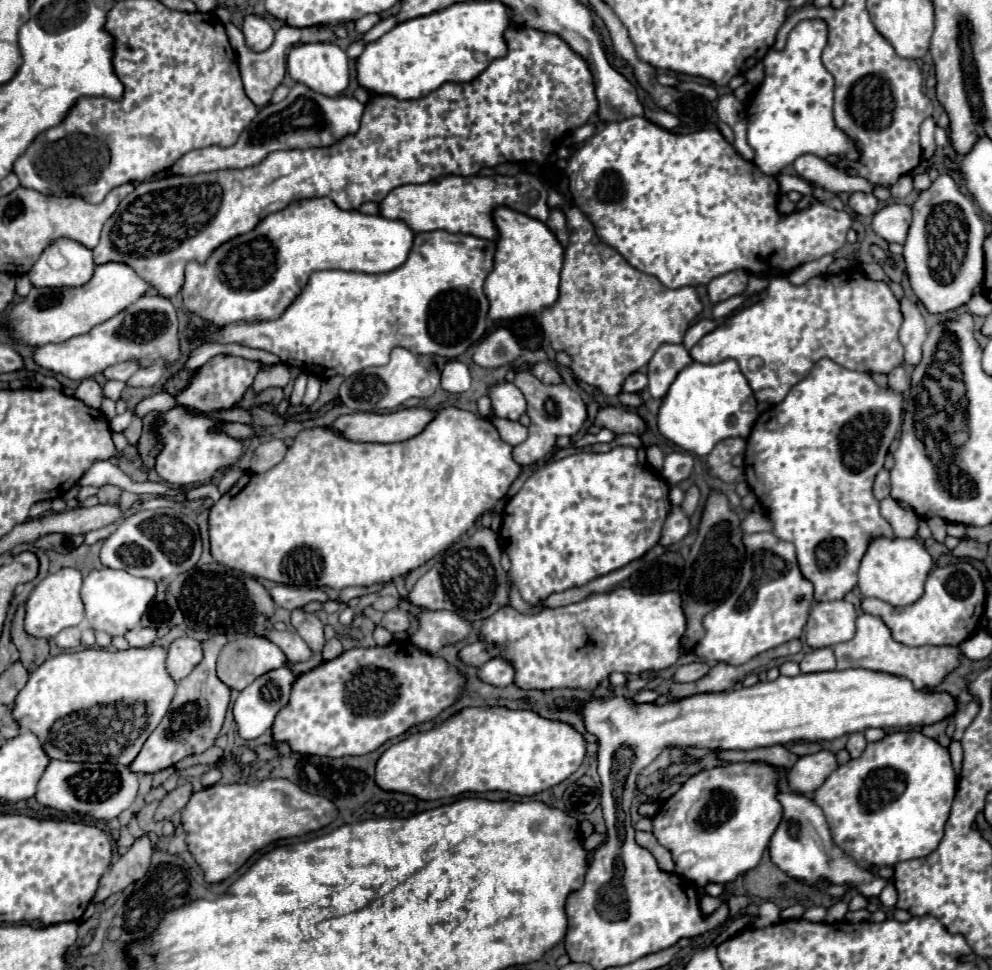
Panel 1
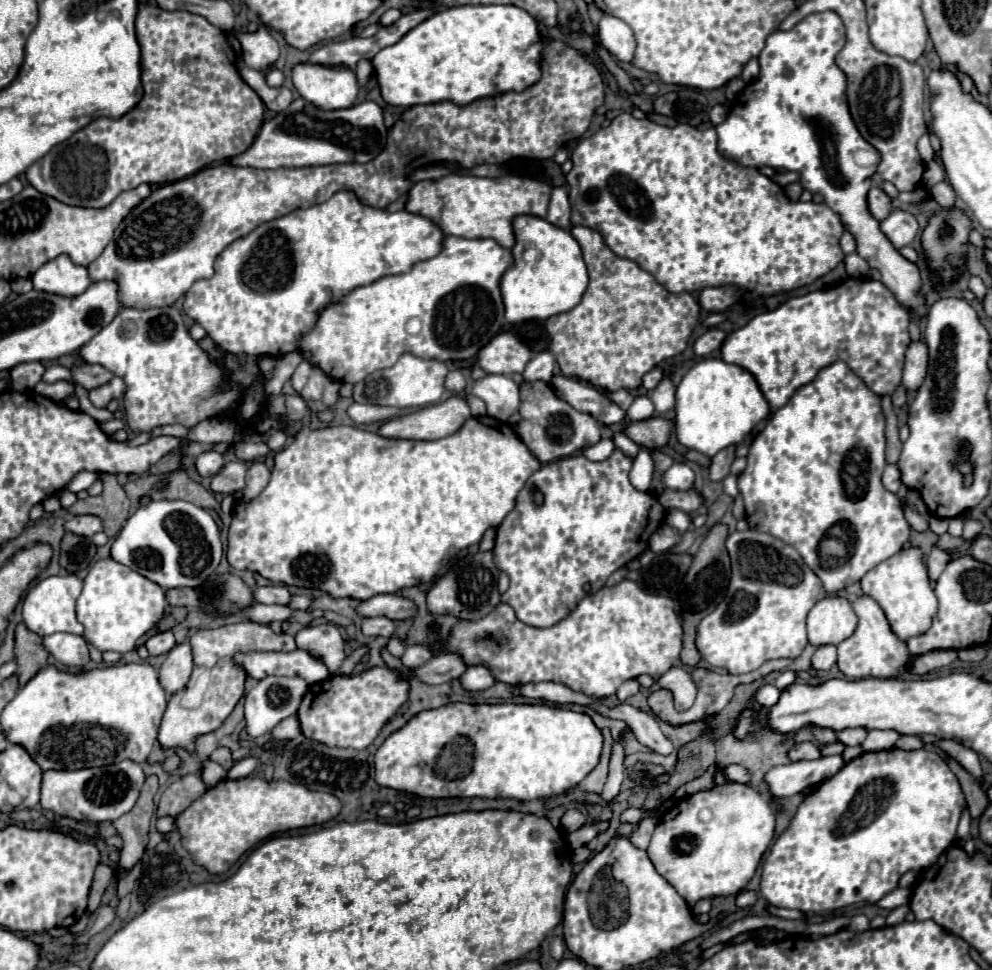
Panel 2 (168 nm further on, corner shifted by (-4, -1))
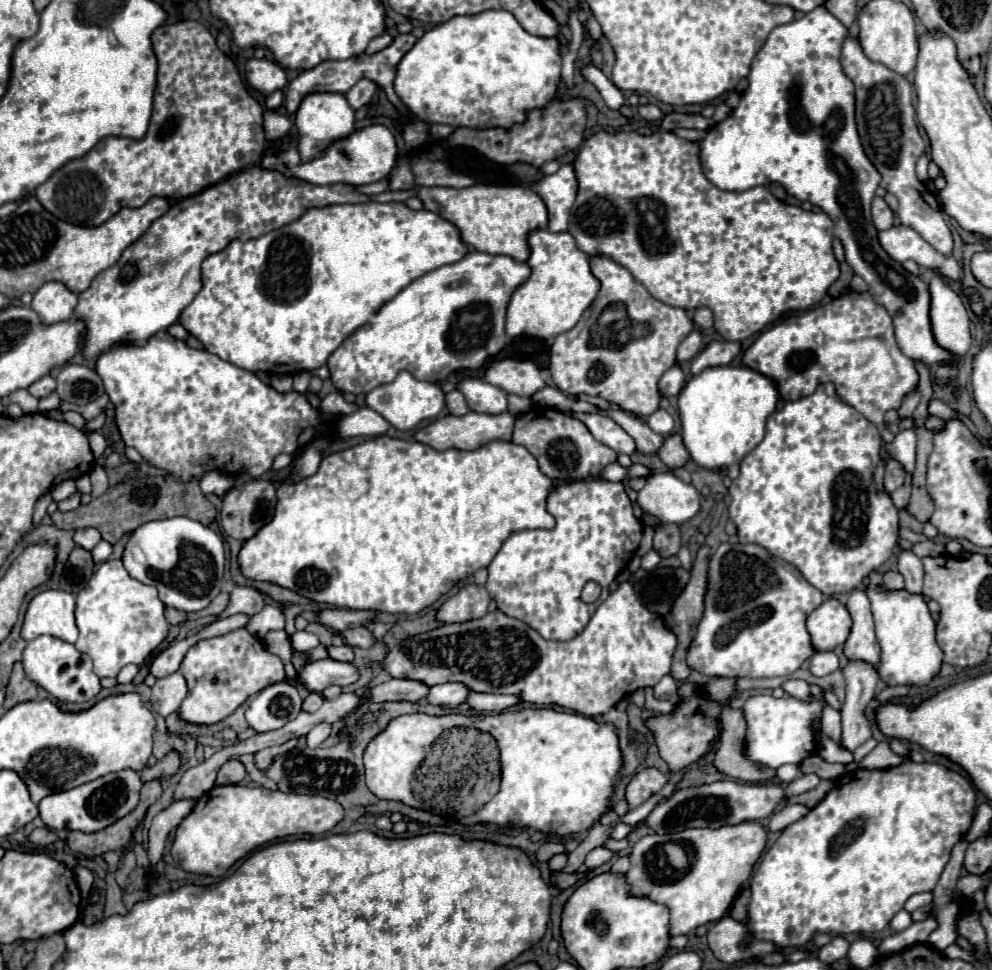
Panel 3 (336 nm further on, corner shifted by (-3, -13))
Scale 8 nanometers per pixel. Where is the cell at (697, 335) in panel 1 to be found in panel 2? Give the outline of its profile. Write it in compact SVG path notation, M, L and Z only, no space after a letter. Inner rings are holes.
M718 328L708 330L706 334L702 334L702 336L694 342L694 354L696 354L698 358L704 358L704 356L712 354L714 350L718 350L718 348L722 346L724 338L726 338L726 334L724 334L722 330L718 330Z

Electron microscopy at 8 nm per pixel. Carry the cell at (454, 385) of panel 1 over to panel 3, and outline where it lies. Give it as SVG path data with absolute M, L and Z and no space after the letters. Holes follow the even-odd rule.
M459 390L447 392L447 394L445 394L445 404L447 404L449 412L455 414L455 416L461 416L461 414L467 414L467 412L469 412L467 402L465 402L465 398L463 398L463 394L461 394Z

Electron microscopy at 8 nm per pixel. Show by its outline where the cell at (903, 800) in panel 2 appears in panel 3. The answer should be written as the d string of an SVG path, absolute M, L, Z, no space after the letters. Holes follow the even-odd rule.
M903 762L901 766L895 768L883 768L883 770L865 770L865 768L857 768L841 778L835 780L835 786L827 792L827 796L809 810L807 816L803 816L801 820L797 820L795 824L787 826L781 836L777 838L777 842L763 854L763 858L759 860L759 866L751 878L751 904L749 904L749 922L747 926L755 932L757 938L761 940L771 940L775 944L779 944L781 948L801 948L805 946L811 936L815 932L829 932L829 934L857 934L857 932L865 932L865 934L873 934L873 932L881 932L891 918L903 908L905 900L911 894L917 892L929 892L935 888L935 884L939 882L939 876L949 860L951 848L955 846L955 842L959 842L959 838L963 838L971 826L975 814L975 792L969 784L969 780L965 780L961 774L949 770L943 764L915 764L915 762Z

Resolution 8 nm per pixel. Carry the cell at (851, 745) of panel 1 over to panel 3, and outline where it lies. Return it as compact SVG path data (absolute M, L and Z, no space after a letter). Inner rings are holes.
M849 662L843 668L847 680L847 696L841 706L841 746L855 752L871 738L871 724L865 716L865 706L875 696L879 674L867 662Z

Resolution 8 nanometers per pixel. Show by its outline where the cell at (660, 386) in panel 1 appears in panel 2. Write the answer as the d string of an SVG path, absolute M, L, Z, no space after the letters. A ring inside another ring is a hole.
M666 376L656 388L654 388L654 392L650 394L650 398L652 398L652 402L654 402L654 406L656 406L656 412L660 412L660 414L664 414L664 412L668 412L668 410L672 410L674 408L674 384L670 382L670 376Z

